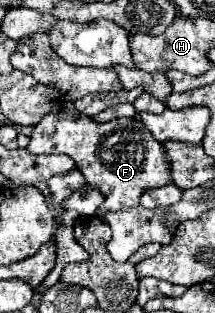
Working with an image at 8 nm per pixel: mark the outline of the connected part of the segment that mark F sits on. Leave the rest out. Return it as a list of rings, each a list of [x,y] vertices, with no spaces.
[[[63,103],[51,109],[37,127],[33,127],[29,153],[63,153],[69,155],[89,185],[105,195],[99,215],[137,207],[147,189],[171,185],[171,163],[165,147],[153,139],[139,117],[117,117],[107,123],[97,123],[87,115],[79,115],[73,103]]]

